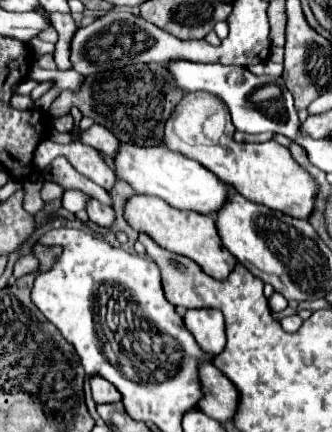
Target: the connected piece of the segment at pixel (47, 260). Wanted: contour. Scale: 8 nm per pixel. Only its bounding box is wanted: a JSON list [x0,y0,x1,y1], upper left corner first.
[34,244,62,274]

